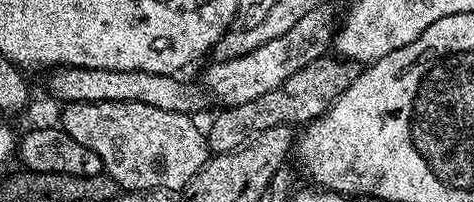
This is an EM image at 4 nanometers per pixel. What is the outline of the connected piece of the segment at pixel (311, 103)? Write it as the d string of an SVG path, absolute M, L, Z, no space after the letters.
M324 56L313 60L313 64L305 64L301 72L293 72L293 76L289 76L285 84L273 88L273 92L265 92L265 96L257 96L257 100L249 100L249 104L237 104L220 109L218 111L220 114L212 120L211 127L206 127L205 130L208 151L212 155L233 152L238 146L246 144L254 135L265 132L265 128L277 128L284 124L296 124L295 122L310 124L316 118L322 118L328 108L341 96L341 92L345 92L345 88L349 88L353 80L357 80L359 72L360 67L356 63L340 60L335 56Z

